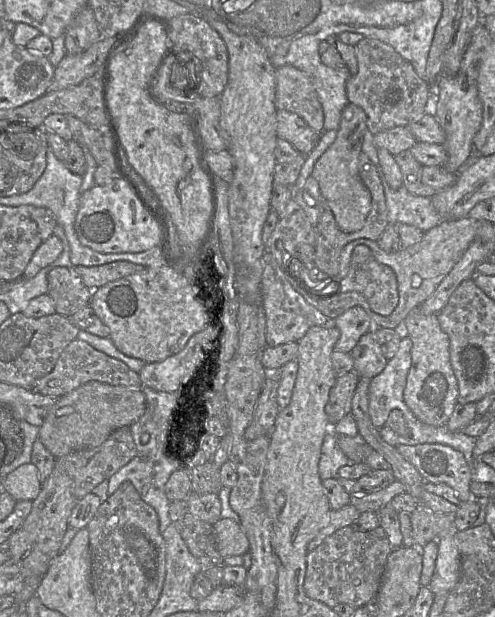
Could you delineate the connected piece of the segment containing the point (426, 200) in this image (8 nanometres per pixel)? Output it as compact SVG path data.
M385 181L383 185L389 224L411 225L425 232L445 220L434 208L430 197L416 196L404 186L394 190Z

